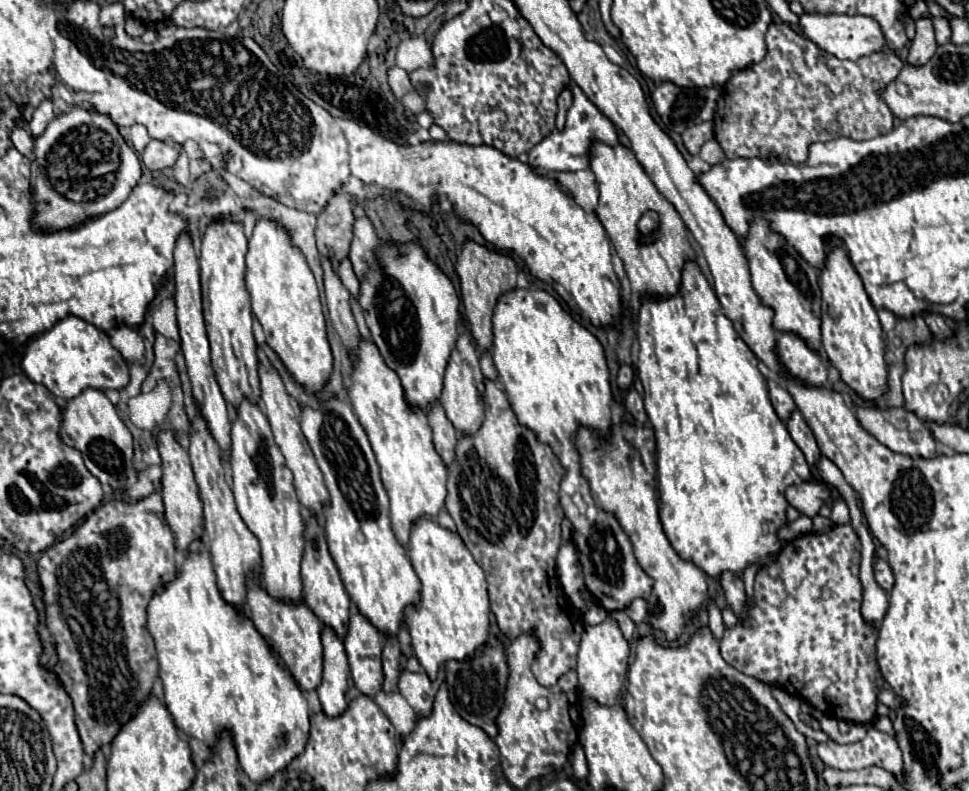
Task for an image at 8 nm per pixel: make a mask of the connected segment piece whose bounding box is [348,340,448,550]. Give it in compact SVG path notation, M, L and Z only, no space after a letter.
M360 342L360 360L350 372L350 400L354 412L364 426L372 450L376 454L384 488L390 498L390 520L398 542L408 550L410 530L414 522L426 514L428 518L438 518L440 510L446 508L446 466L438 458L432 444L432 430L428 426L426 414L422 410L410 408L400 378L394 370L386 366L378 348L372 342Z

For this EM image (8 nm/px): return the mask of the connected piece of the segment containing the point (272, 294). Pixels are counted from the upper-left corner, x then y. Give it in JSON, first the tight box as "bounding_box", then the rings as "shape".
{"bounding_box":[246,220,334,394],"shape":[[[258,220],[254,226],[254,234],[252,240],[248,242],[246,254],[246,288],[252,300],[252,312],[266,332],[266,344],[280,356],[282,364],[300,386],[304,386],[310,394],[320,392],[326,384],[326,378],[330,378],[334,364],[330,342],[326,336],[326,320],[322,314],[320,294],[302,252],[290,244],[286,230],[280,228],[278,222]]]}

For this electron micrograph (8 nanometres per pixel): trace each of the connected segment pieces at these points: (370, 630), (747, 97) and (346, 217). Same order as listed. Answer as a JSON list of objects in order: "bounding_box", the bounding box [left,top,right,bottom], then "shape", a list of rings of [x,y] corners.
[{"bounding_box":[344,614,384,698],"shape":[[[354,614],[350,616],[344,648],[348,654],[354,686],[362,694],[374,698],[384,684],[382,636],[362,614]]]},{"bounding_box":[714,22,904,162],"shape":[[[772,22],[768,26],[768,32],[766,32],[766,46],[768,46],[768,52],[766,52],[766,58],[750,68],[746,68],[744,72],[736,72],[730,82],[724,86],[722,94],[720,94],[720,100],[718,100],[718,108],[716,108],[716,114],[714,114],[714,134],[716,134],[716,140],[718,144],[722,146],[726,158],[752,158],[752,156],[758,156],[758,158],[768,158],[768,156],[778,156],[780,160],[790,160],[790,162],[804,162],[806,160],[806,144],[808,142],[828,142],[828,140],[834,140],[834,138],[840,138],[840,136],[848,136],[848,138],[854,138],[854,140],[870,140],[874,136],[880,136],[880,134],[888,134],[892,128],[894,128],[894,114],[890,114],[890,108],[886,106],[886,102],[882,102],[882,94],[878,94],[878,90],[882,90],[882,86],[886,86],[886,82],[892,82],[894,78],[898,78],[898,70],[902,70],[904,62],[890,50],[884,50],[884,52],[874,52],[874,54],[868,54],[868,56],[862,56],[858,60],[838,60],[836,56],[820,50],[816,44],[812,44],[810,40],[806,40],[804,36],[800,36],[798,32],[794,32],[786,22],[778,24],[778,22]]]},{"bounding_box":[316,194,354,272],"shape":[[[346,194],[332,196],[324,212],[318,214],[316,242],[320,256],[330,258],[336,272],[340,268],[340,262],[348,258],[352,230],[354,230],[354,214],[348,196]]]}]

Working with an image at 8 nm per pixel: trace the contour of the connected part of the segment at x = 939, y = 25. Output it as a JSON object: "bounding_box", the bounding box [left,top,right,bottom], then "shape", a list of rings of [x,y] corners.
{"bounding_box":[934,16,952,44],"shape":[[[936,16],[934,20],[934,32],[936,32],[936,42],[938,44],[946,44],[952,38],[952,30],[950,30],[950,20],[946,16]]]}

